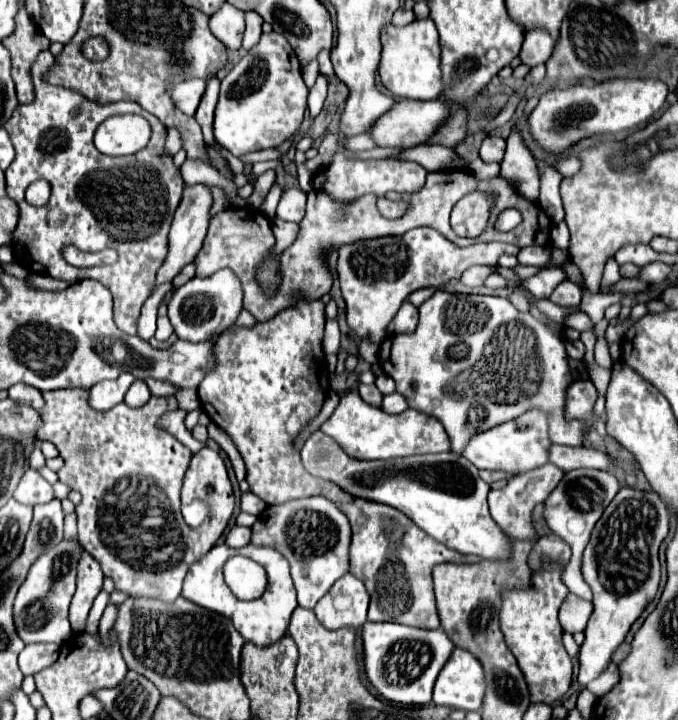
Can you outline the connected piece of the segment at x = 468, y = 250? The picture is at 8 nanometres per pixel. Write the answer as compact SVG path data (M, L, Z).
M418 227L398 237L378 237L346 243L338 249L338 279L346 301L346 321L354 335L370 343L382 343L386 327L398 313L402 301L422 287L440 287L450 279L458 279L474 265L494 265L502 253L518 255L518 245L508 243L476 243L458 247L432 227Z

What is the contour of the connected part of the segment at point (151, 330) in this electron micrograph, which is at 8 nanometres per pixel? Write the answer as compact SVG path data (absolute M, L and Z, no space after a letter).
M172 285L160 287L160 291L156 291L152 297L148 297L146 303L144 303L144 307L142 307L142 315L140 315L140 319L138 319L138 335L146 341L155 334L158 305L160 305L160 299L166 295L168 289L172 289Z

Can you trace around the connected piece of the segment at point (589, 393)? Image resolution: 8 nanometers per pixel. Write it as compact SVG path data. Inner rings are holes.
M574 381L568 389L566 411L568 419L582 419L586 421L586 431L590 429L590 411L596 403L598 391L592 381Z

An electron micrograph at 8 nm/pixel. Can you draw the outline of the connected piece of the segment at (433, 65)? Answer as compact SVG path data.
M432 19L412 21L410 25L404 25L404 27L386 23L382 29L382 61L378 67L382 85L394 97L402 97L402 99L430 101L440 97L440 93L444 91L440 53L442 51L440 51L438 29Z

